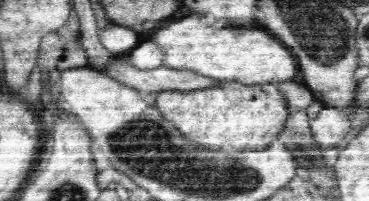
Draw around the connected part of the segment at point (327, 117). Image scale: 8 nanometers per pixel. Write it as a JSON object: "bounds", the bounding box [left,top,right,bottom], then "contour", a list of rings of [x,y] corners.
{"bounds":[310,106,353,149],"contour":[[[326,106],[310,122],[313,138],[322,149],[338,147],[353,127],[347,111]]]}

